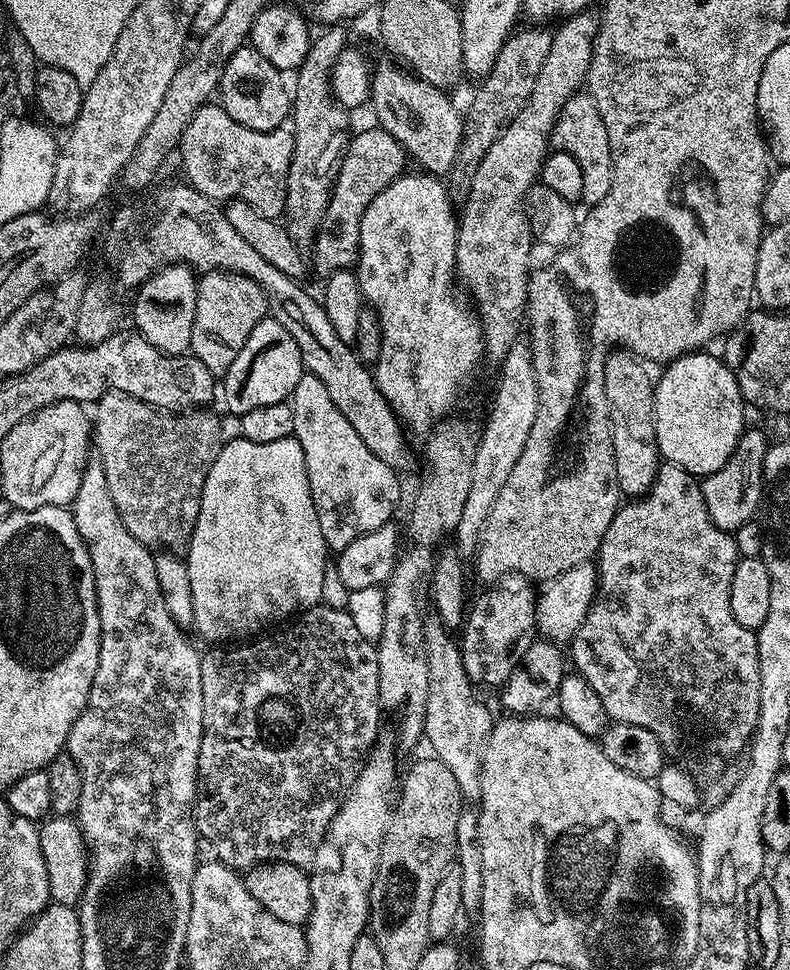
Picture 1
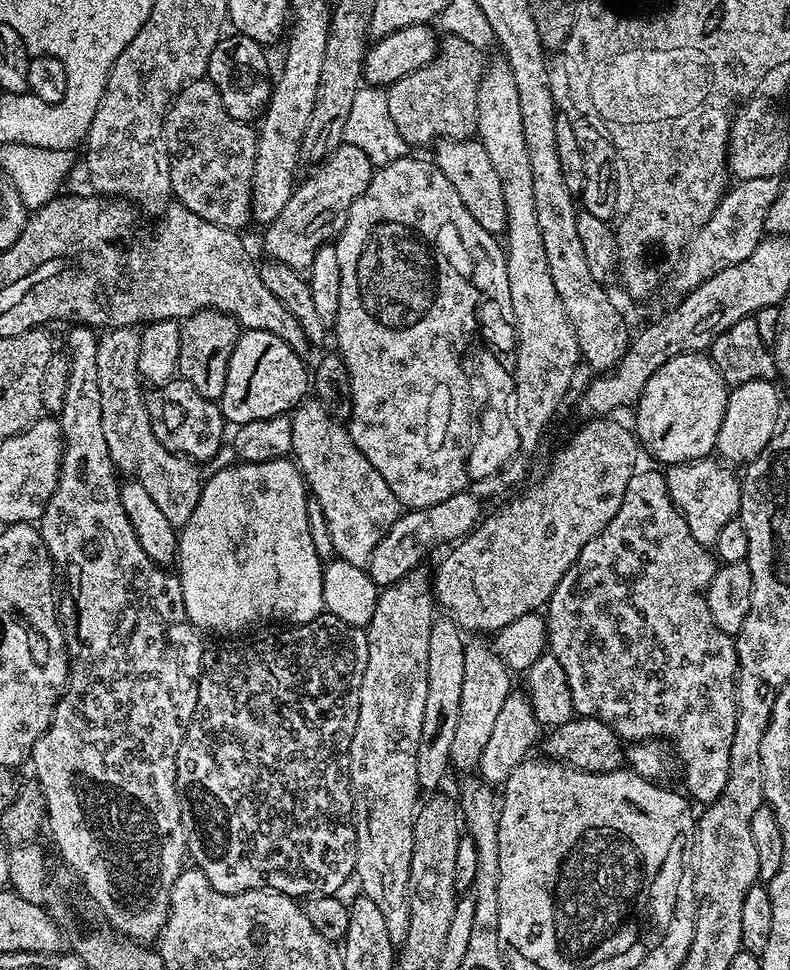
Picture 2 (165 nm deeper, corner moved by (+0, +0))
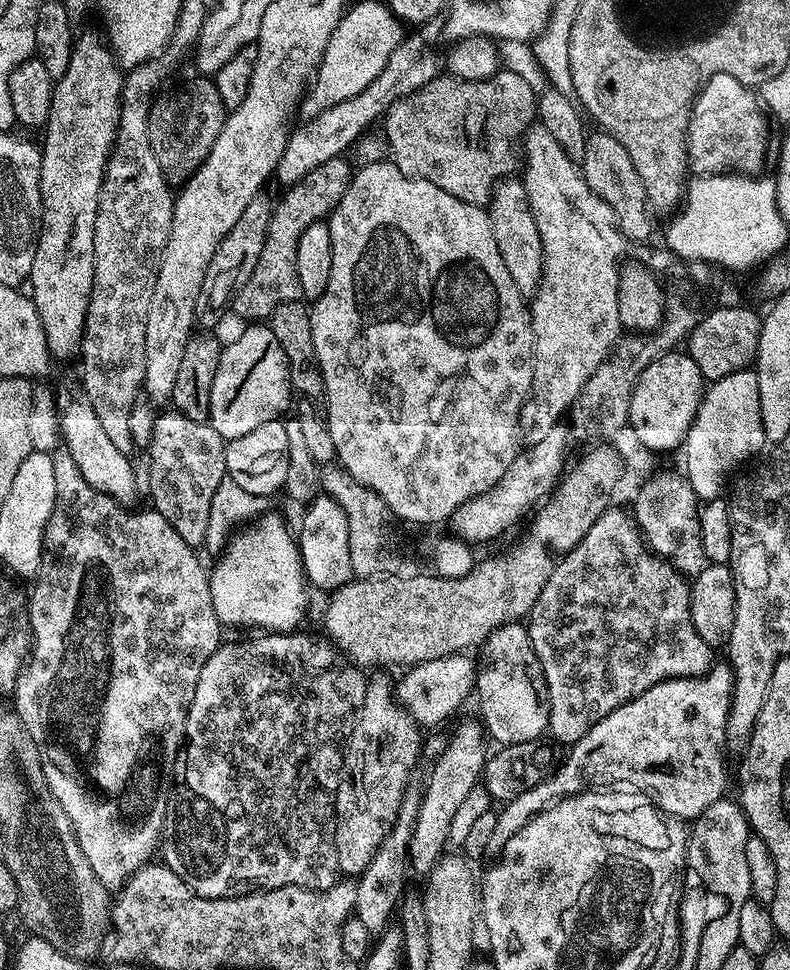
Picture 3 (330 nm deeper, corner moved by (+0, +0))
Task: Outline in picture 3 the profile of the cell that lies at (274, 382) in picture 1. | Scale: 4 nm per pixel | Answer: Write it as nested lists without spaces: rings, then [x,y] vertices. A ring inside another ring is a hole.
[[[271,327],[245,328],[248,329],[233,344],[223,345],[210,390],[208,420],[226,442],[242,438],[242,434],[250,434],[250,430],[266,422],[281,419],[288,403],[290,408],[294,400],[286,354],[282,354],[282,346],[278,346],[278,338],[274,338]]]

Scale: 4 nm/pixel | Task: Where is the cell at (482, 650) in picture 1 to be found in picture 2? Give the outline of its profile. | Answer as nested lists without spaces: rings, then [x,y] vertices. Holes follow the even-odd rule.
[[[472,638],[465,643],[466,675],[462,677],[462,711],[458,714],[458,727],[454,742],[450,746],[450,764],[453,769],[461,768],[464,774],[470,768],[475,769],[482,758],[482,749],[494,731],[494,721],[502,711],[502,702],[506,702],[508,693],[513,691],[513,677],[510,669],[504,665],[495,647],[484,638]]]

